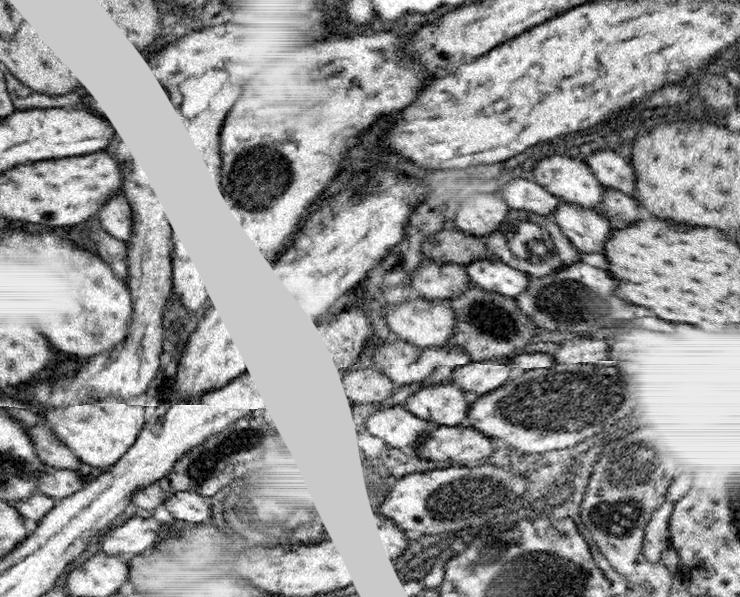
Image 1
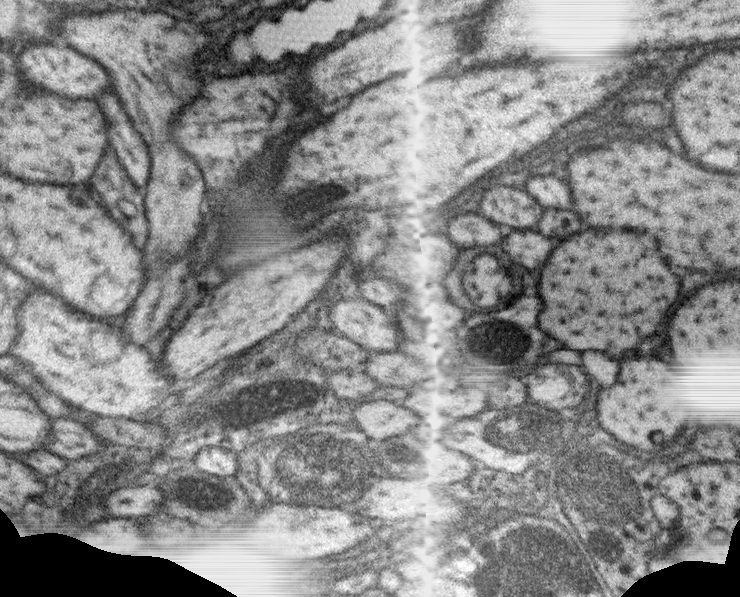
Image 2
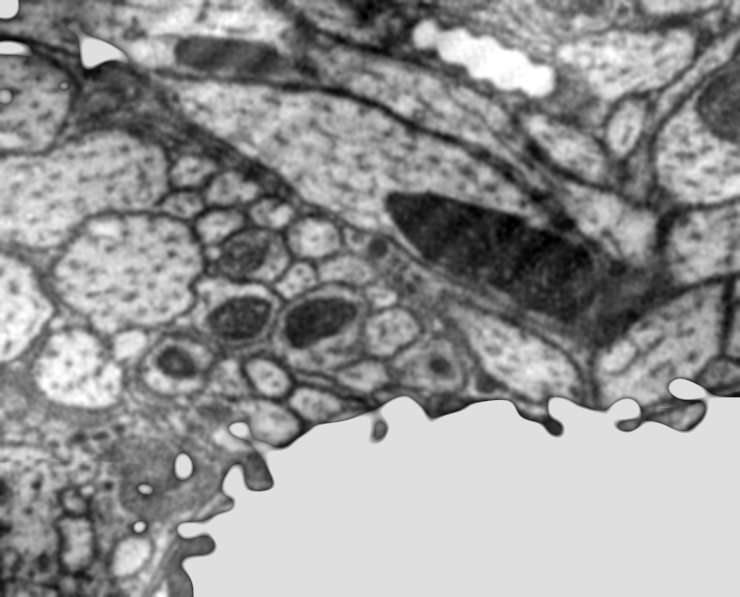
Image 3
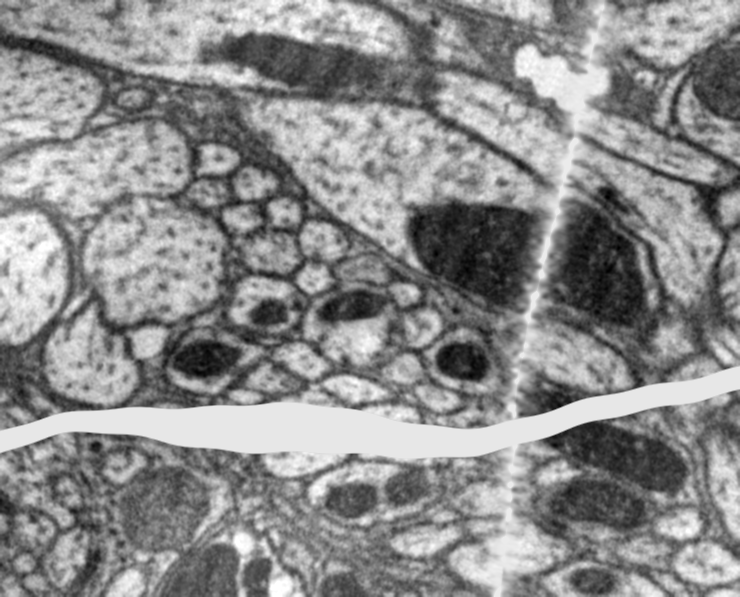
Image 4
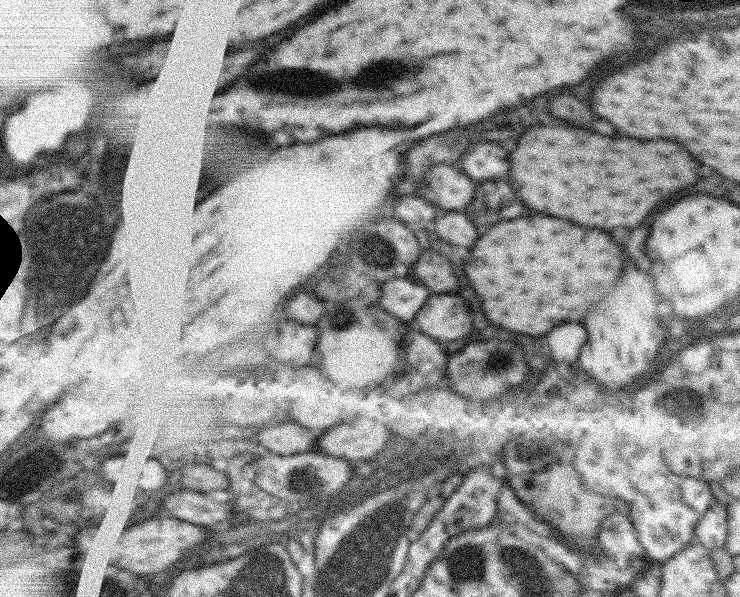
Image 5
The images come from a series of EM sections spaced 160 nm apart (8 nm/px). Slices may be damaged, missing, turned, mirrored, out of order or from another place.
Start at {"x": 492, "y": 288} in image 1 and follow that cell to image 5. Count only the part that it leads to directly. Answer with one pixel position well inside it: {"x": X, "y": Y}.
{"x": 401, "y": 298}

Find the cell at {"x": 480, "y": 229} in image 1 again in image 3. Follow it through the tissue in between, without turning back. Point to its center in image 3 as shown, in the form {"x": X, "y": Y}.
{"x": 309, "y": 238}

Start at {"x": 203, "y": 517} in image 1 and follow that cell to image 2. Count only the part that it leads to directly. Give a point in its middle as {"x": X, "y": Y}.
{"x": 216, "y": 461}

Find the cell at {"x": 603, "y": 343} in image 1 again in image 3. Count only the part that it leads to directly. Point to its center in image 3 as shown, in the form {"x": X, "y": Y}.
{"x": 226, "y": 379}

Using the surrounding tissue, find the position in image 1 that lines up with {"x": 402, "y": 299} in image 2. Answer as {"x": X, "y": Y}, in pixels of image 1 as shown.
{"x": 427, "y": 282}

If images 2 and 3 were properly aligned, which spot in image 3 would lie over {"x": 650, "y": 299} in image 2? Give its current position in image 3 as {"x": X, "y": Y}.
{"x": 57, "y": 287}

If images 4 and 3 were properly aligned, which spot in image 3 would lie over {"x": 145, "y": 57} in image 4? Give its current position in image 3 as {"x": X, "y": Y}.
{"x": 137, "y": 52}

